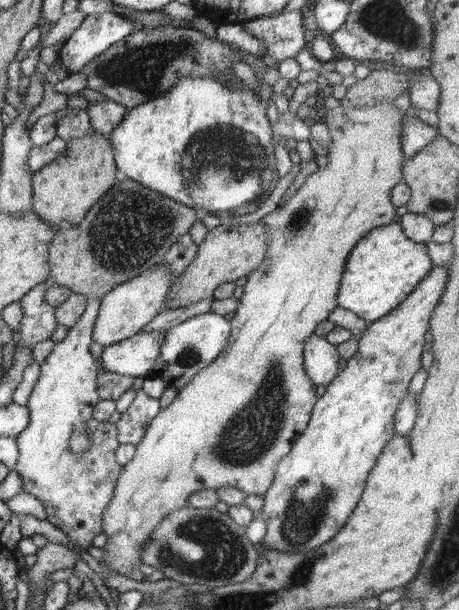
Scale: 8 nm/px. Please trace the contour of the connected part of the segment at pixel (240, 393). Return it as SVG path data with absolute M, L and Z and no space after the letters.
M386 99L378 105L364 105L363 107L346 107L340 105L332 108L325 113L322 119L332 134L332 145L328 147L327 159L329 163L324 168L310 174L304 184L297 190L297 193L286 201L286 204L279 205L274 211L262 217L260 221L266 223L270 238L268 240L268 249L262 263L253 272L248 274L246 284L244 284L244 294L236 311L234 318L230 320L231 333L228 342L224 347L217 360L204 367L198 375L194 376L185 388L178 390L176 398L171 402L171 406L163 408L155 419L150 421L146 427L142 441L136 445L136 452L132 460L122 467L118 477L114 496L108 502L102 518L103 531L108 540L102 549L106 549L106 554L102 561L118 574L130 577L134 567L142 564L140 560L140 551L150 533L157 528L157 525L163 520L164 516L188 505L188 497L202 489L218 489L220 487L238 488L247 495L256 494L262 496L266 493L268 487L274 480L274 469L293 447L294 441L298 440L313 412L314 405L317 401L315 385L310 381L304 368L304 341L312 337L316 326L327 320L329 315L336 308L336 294L338 293L339 283L345 270L346 260L349 258L352 248L366 236L371 229L386 226L395 220L396 207L391 201L391 192L400 181L402 181L402 168L404 162L404 153L402 153L402 110L394 105L394 99Z

